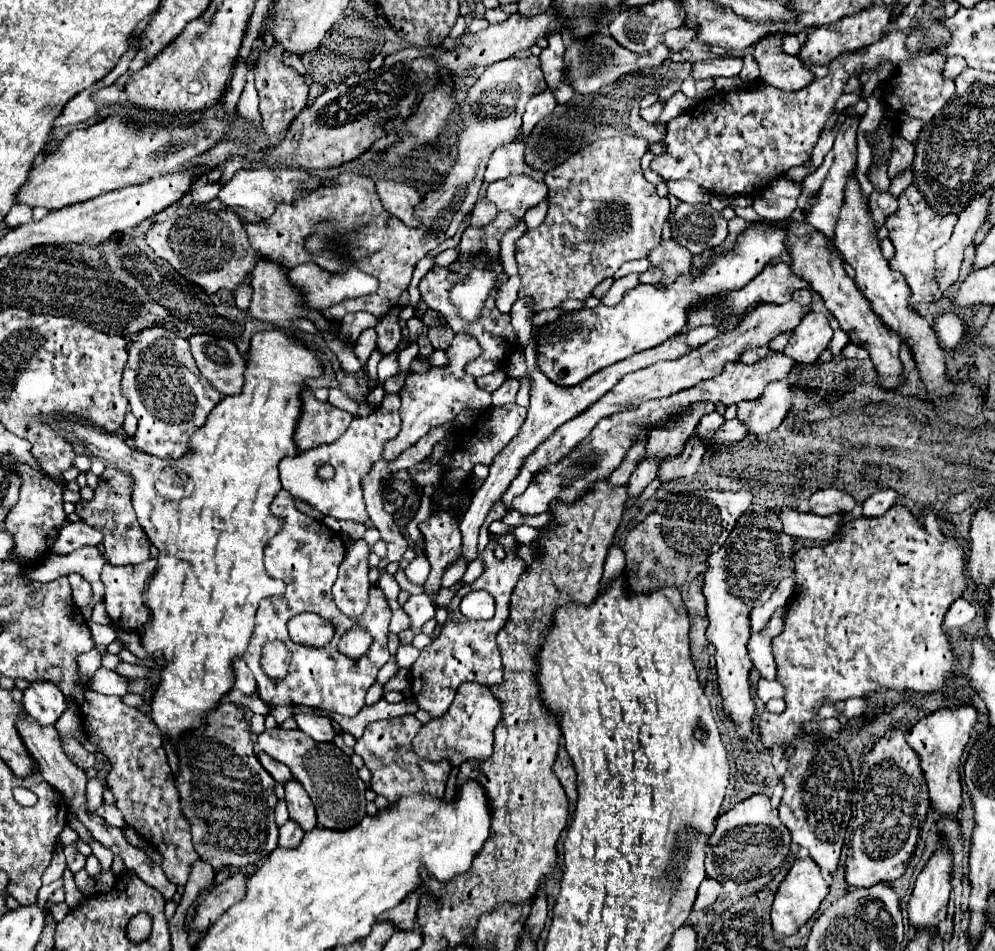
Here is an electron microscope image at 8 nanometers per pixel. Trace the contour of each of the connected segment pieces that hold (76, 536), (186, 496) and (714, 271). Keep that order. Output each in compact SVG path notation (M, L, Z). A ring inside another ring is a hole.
M68 522L62 530L60 530L60 536L52 548L52 552L56 554L68 554L68 552L74 552L76 548L82 548L86 544L90 546L98 546L102 542L102 534L84 524L84 522Z
M264 330L252 336L252 348L248 350L246 360L248 368L244 372L242 394L224 396L220 404L216 404L204 428L192 434L192 448L180 460L160 460L152 454L130 448L118 436L62 422L62 428L76 440L84 442L94 456L104 458L114 468L134 476L136 484L132 490L132 502L136 516L150 542L160 552L156 572L146 588L146 602L152 612L152 620L144 624L138 634L146 652L160 650L166 658L162 680L152 696L150 716L158 724L160 732L172 740L176 740L184 730L198 728L204 714L214 710L216 704L230 692L234 686L232 660L242 656L248 646L258 602L268 596L282 596L286 588L282 580L270 578L264 570L264 548L268 540L284 528L284 520L272 516L270 504L282 490L278 462L288 454L296 454L292 434L300 416L300 388L304 388L308 378L320 378L324 366L312 348L304 346L286 330ZM182 506L194 514L180 514ZM204 508L206 512L210 508L210 518L200 516ZM182 544L186 544L186 548L190 544L190 550L172 550Z
M752 222L742 234L738 234L734 248L712 254L704 266L680 274L676 280L662 284L660 288L652 284L640 284L628 290L618 306L582 308L564 314L558 322L550 322L540 328L540 370L560 386L574 386L602 368L662 344L688 326L688 314L692 308L704 306L720 292L744 288L744 284L756 278L772 258L788 254L786 238L788 232L784 232L784 226L778 226L776 222Z

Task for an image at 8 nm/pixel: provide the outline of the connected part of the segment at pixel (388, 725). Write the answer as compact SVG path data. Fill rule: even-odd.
M412 714L390 718L390 720L378 720L366 726L364 736L354 746L356 754L362 756L364 760L364 766L372 772L370 788L376 794L384 796L388 802L396 802L402 796L414 796L420 792L430 792L434 796L444 794L446 780L452 766L448 760L432 762L414 754L412 740L420 732L420 728L422 728L422 722L418 722L418 718Z

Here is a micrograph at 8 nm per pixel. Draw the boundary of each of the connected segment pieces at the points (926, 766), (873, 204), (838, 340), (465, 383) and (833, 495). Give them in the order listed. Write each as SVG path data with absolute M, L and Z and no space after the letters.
M956 706L956 708L940 708L924 718L920 718L912 730L906 732L908 744L916 750L922 762L922 770L928 782L930 802L936 812L942 816L956 816L962 804L962 788L960 788L960 758L970 740L970 732L978 722L978 710L974 706Z
M874 190L870 196L870 208L872 208L872 218L876 220L876 226L882 226L884 218L890 216L892 212L896 212L898 198L892 196L888 190L884 190L884 192Z
M830 322L830 326L833 329L833 337L828 347L830 348L832 355L839 356L846 344L849 343L849 337L840 328L840 325L837 324L837 322Z
M460 332L460 334L454 336L452 344L446 348L446 356L448 356L446 366L428 368L422 374L420 372L410 372L406 376L406 384L400 390L400 398L402 398L402 406L400 406L402 430L394 440L390 440L386 444L384 460L394 460L400 452L404 452L412 444L416 444L422 436L426 436L430 428L454 422L454 418L464 408L472 408L472 410L490 408L492 394L488 390L480 388L476 384L476 378L472 378L472 376L468 376L468 372L464 372L464 366L468 362L476 360L476 356L480 356L480 352L482 352L482 348L476 342L476 338Z
M826 488L818 490L810 496L810 510L820 516L828 516L834 512L852 512L854 508L854 498L846 492L840 492L836 488Z

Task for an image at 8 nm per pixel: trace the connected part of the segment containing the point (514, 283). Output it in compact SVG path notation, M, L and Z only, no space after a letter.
M520 274L516 276L510 276L506 284L502 284L498 288L498 298L496 298L496 306L502 310L502 312L510 312L512 304L518 300L518 292L520 292Z

